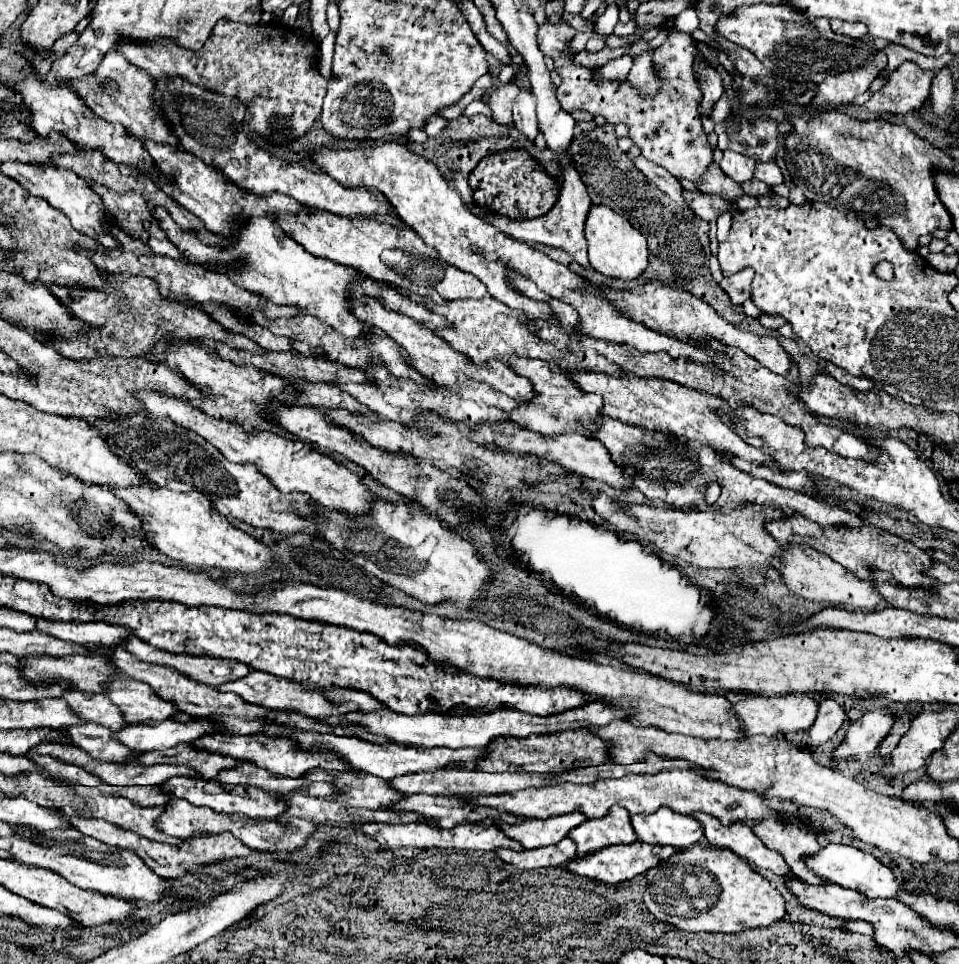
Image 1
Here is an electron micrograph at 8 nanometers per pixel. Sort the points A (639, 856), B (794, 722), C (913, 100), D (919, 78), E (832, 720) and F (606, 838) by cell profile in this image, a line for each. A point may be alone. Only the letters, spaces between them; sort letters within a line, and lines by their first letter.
A
B
C D
E
F

